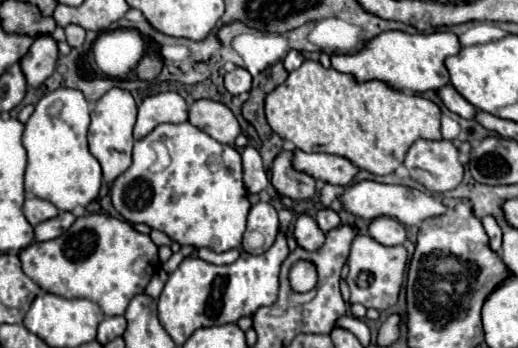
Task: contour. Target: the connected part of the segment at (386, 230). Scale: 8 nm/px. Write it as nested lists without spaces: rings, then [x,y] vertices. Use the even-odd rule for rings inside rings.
[[[376,217],[368,227],[370,237],[374,237],[382,245],[404,245],[406,241],[406,227],[392,219],[392,217]]]

